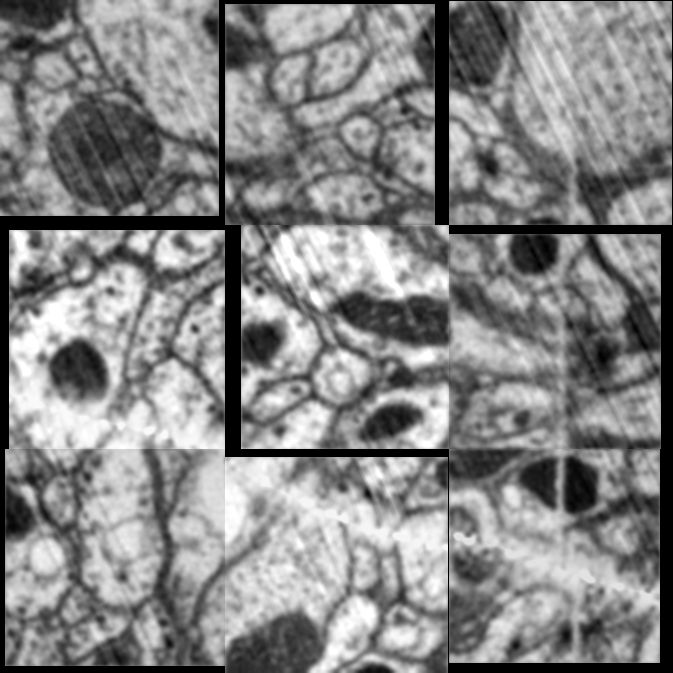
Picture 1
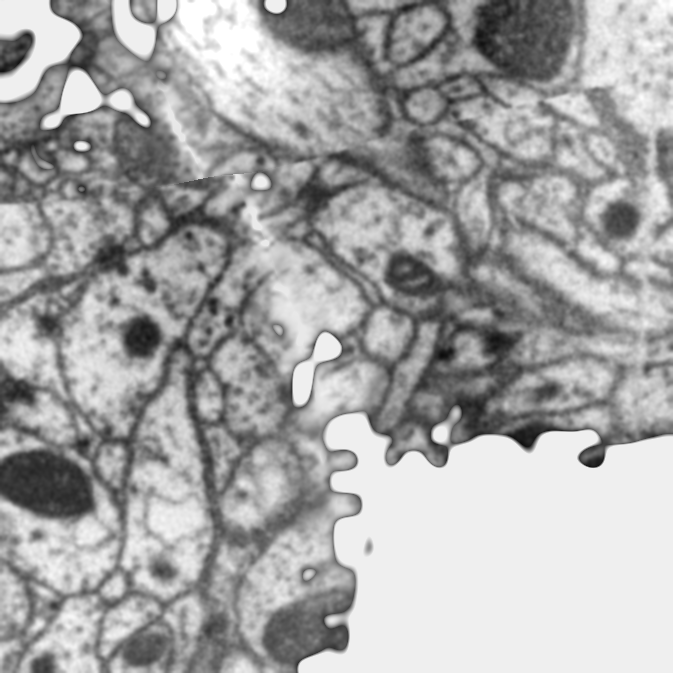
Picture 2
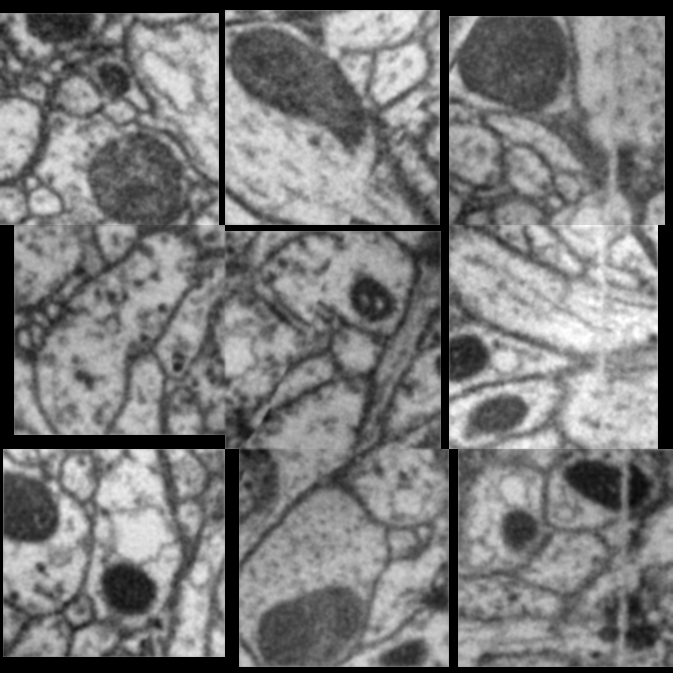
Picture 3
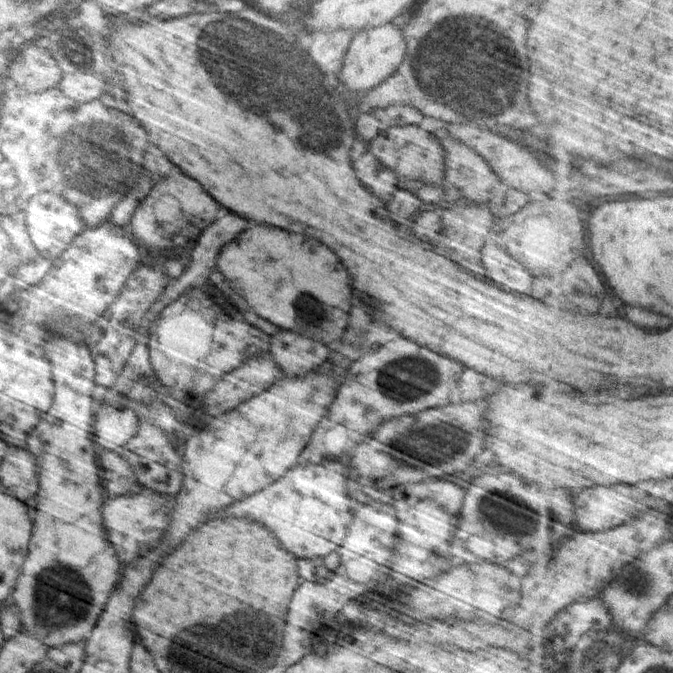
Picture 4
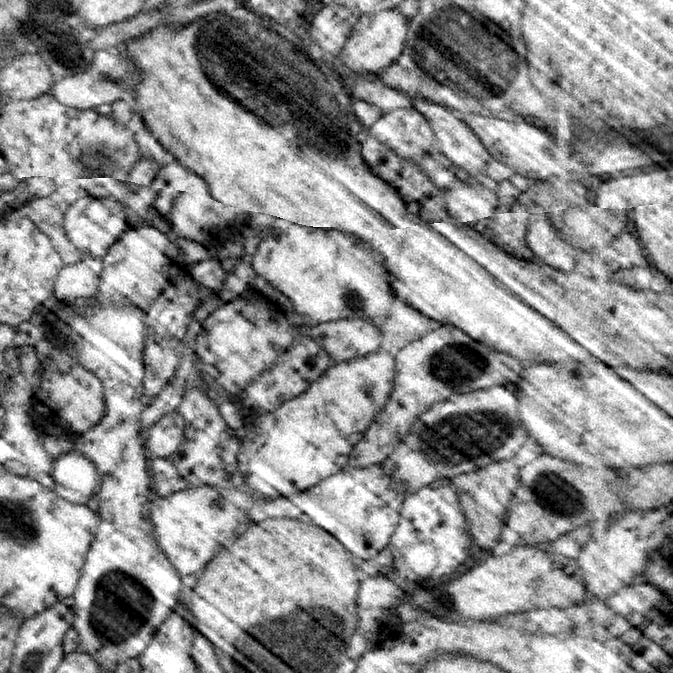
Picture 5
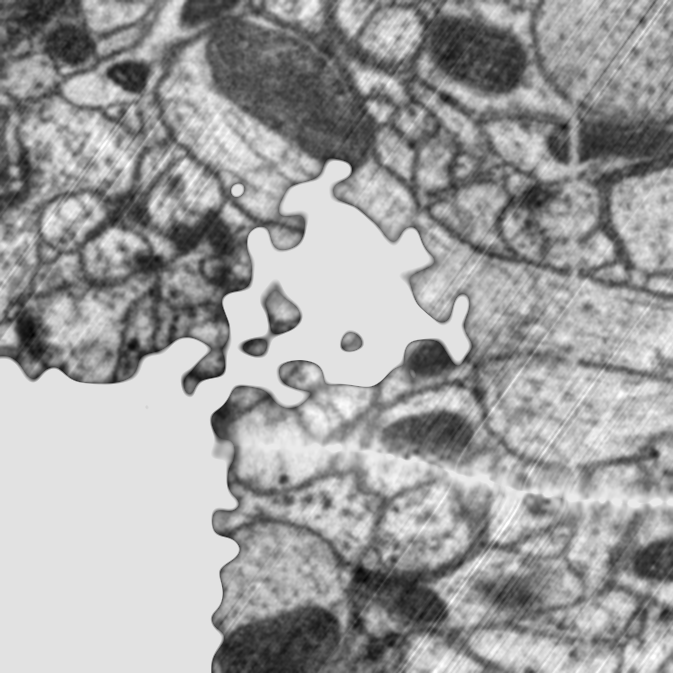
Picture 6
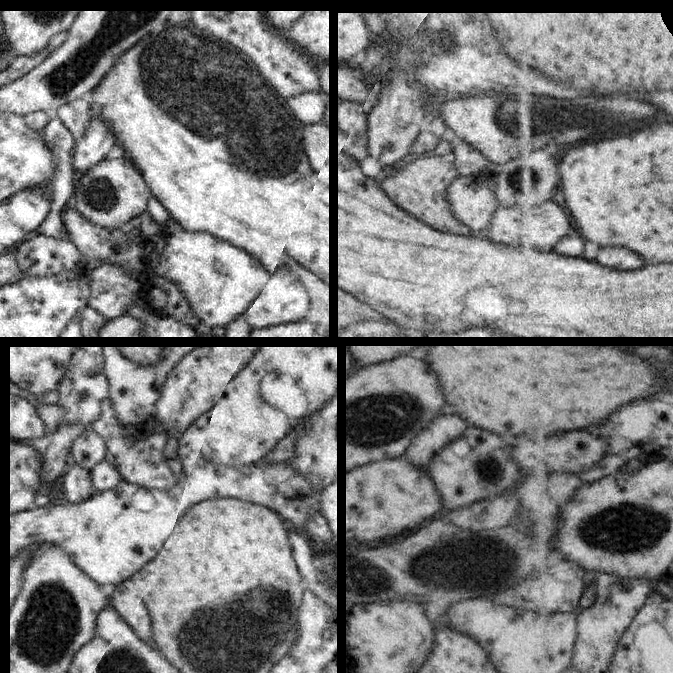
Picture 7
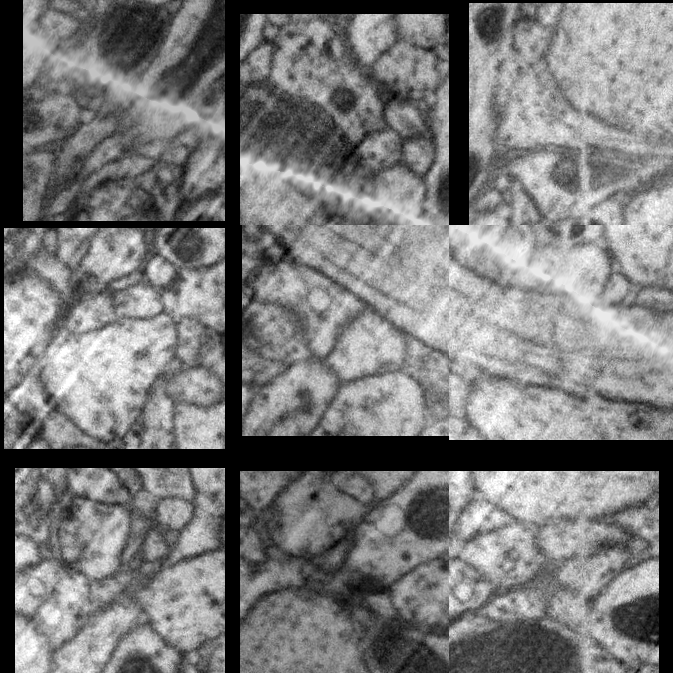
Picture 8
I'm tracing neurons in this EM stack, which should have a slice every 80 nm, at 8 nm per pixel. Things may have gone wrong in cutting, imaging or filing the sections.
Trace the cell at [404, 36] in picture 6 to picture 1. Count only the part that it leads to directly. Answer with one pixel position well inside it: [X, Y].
[336, 65]

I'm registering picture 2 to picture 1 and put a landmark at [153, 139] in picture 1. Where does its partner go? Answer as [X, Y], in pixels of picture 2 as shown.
[205, 114]

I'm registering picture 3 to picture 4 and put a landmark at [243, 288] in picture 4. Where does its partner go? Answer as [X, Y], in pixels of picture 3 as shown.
[287, 299]

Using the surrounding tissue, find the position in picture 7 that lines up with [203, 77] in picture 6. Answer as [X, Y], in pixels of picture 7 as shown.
[130, 84]

